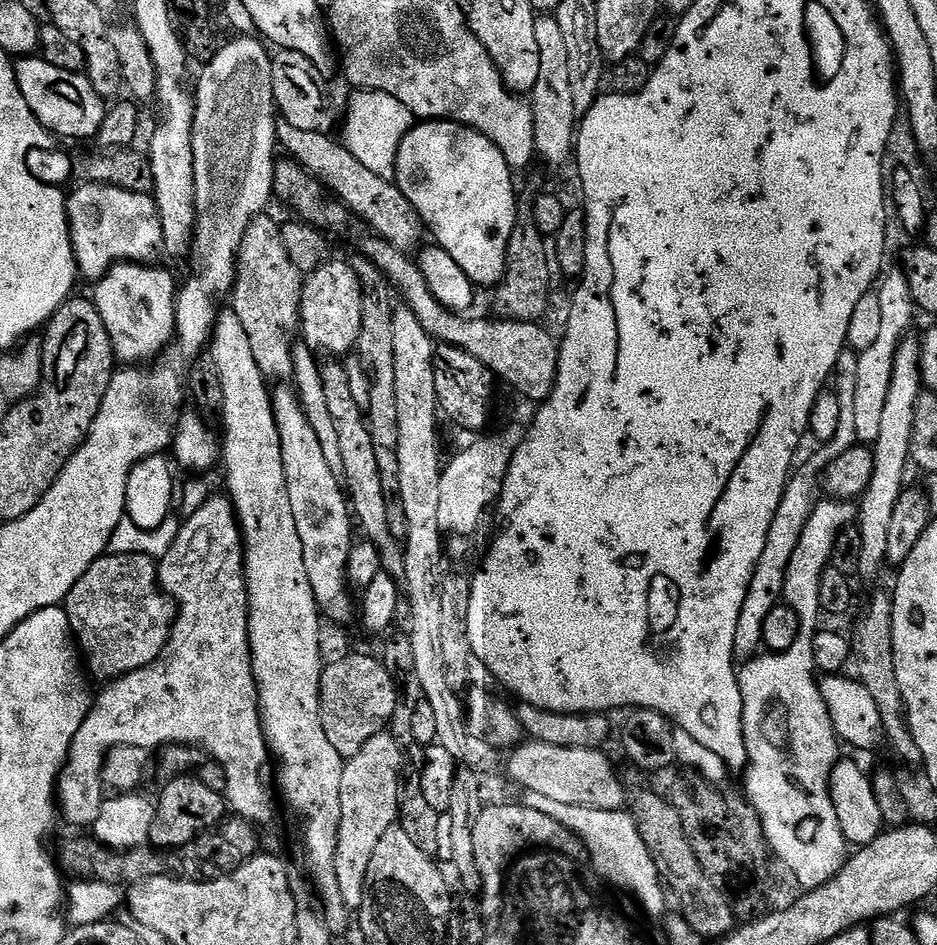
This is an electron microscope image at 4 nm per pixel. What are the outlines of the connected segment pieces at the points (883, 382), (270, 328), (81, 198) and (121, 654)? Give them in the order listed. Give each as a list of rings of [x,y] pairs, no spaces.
[[[889,267],[881,275],[878,287],[875,289],[878,302],[881,302],[884,310],[883,323],[878,326],[878,338],[865,352],[858,355],[858,383],[854,389],[854,434],[857,441],[864,446],[875,445],[878,438],[880,424],[882,423],[882,410],[886,407],[886,393],[890,390],[890,374],[894,374],[894,354],[898,354],[898,346],[909,335],[912,319],[918,316],[918,309],[914,298],[910,294],[910,282],[906,278],[903,267]]]
[[[269,214],[253,216],[246,226],[242,246],[236,254],[236,283],[230,299],[231,311],[238,314],[238,322],[250,338],[254,349],[254,362],[262,370],[269,382],[288,382],[292,380],[294,358],[292,331],[300,324],[300,299],[304,293],[305,277],[290,260],[283,245],[281,225]]]
[[[81,183],[76,193],[67,197],[68,229],[72,232],[72,252],[76,256],[76,266],[81,277],[98,282],[113,264],[131,262],[147,265],[160,248],[165,247],[164,231],[155,199],[146,193],[132,193],[108,184]]]
[[[114,552],[98,557],[90,570],[86,570],[86,574],[74,582],[74,590],[70,590],[62,607],[68,615],[73,637],[87,671],[92,671],[100,682],[111,682],[117,676],[145,668],[163,656],[178,611],[172,597],[160,586],[157,561],[145,552]]]

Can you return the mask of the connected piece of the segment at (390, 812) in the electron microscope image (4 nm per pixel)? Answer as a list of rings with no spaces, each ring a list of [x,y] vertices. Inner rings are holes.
[[[383,730],[374,734],[358,754],[348,758],[342,770],[342,818],[336,851],[336,877],[344,904],[349,910],[358,910],[362,906],[370,858],[374,858],[374,850],[382,834],[397,823],[400,815],[398,794],[405,764],[406,757],[391,731]]]

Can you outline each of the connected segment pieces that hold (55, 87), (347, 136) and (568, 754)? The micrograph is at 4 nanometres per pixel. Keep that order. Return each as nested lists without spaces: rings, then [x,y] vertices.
[[[33,54],[27,58],[20,58],[14,64],[16,81],[26,98],[26,106],[38,118],[38,122],[53,137],[65,136],[68,140],[86,142],[99,133],[106,115],[105,97],[94,90],[84,72],[58,70],[58,66],[50,66],[50,62],[41,60],[39,55]]]
[[[356,90],[348,100],[348,113],[344,116],[344,136],[342,143],[348,147],[350,154],[367,166],[378,178],[386,178],[390,181],[396,179],[396,159],[398,150],[402,146],[402,138],[414,127],[412,111],[398,98],[394,98],[385,92],[369,92]]]
[[[529,739],[511,749],[506,756],[506,771],[513,785],[521,784],[524,792],[542,794],[553,802],[566,802],[566,806],[586,806],[615,812],[626,804],[626,787],[616,777],[616,768],[598,748],[550,746],[546,742]]]

